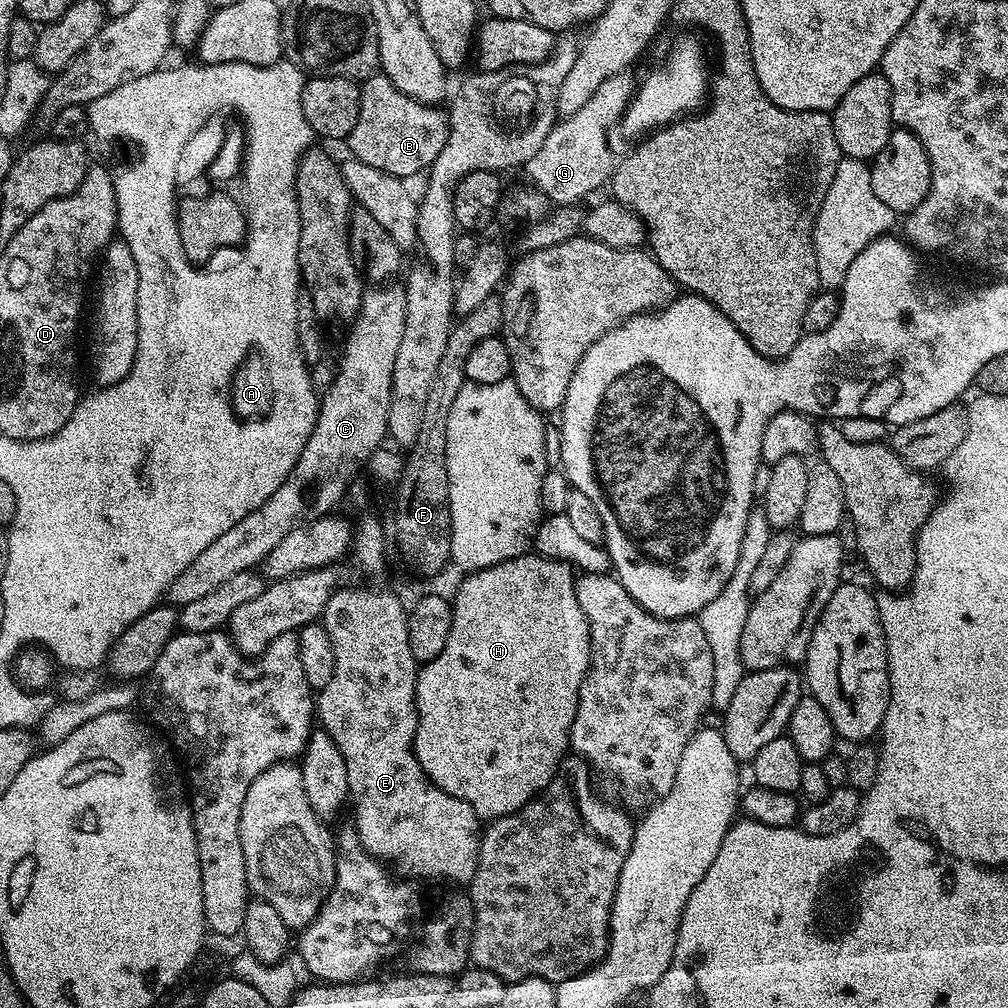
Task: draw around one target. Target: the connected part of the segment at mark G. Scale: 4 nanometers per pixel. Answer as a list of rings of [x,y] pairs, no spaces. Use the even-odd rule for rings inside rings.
[[[625,70],[606,78],[594,95],[586,101],[586,106],[572,116],[563,117],[546,134],[546,142],[530,158],[528,164],[523,165],[522,172],[528,175],[531,187],[537,193],[545,195],[556,206],[566,204],[579,205],[583,196],[596,192],[607,185],[612,179],[614,159],[608,149],[608,131],[615,129],[623,118],[628,104],[638,84],[632,81],[631,71]]]

